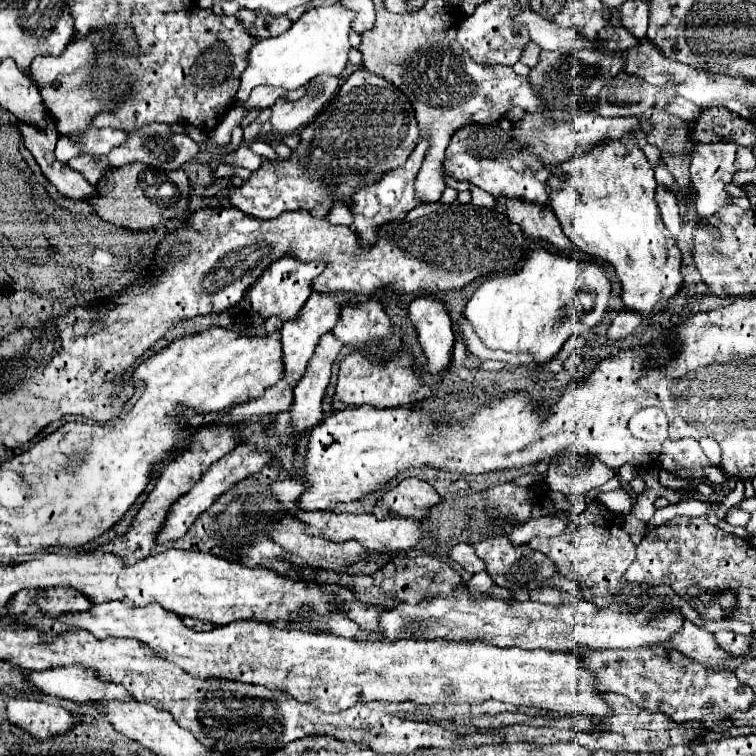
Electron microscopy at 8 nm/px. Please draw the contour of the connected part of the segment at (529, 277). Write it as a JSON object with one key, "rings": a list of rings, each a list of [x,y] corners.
{"rings":[[[540,245],[530,249],[526,263],[518,271],[504,271],[496,275],[488,275],[482,285],[476,289],[472,299],[468,301],[464,315],[472,321],[476,333],[480,335],[482,343],[490,349],[502,349],[510,353],[532,353],[534,363],[542,365],[552,359],[560,347],[568,341],[568,337],[592,329],[600,323],[604,311],[608,309],[608,295],[612,291],[610,273],[606,265],[600,261],[578,261],[564,253],[552,253]]]}

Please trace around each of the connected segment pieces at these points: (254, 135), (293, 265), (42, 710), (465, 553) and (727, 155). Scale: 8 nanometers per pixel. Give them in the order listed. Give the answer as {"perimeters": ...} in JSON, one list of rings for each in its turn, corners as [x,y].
{"perimeters":[[[[254,119],[248,127],[244,127],[244,145],[250,145],[252,141],[256,141],[258,137],[260,137],[260,127],[262,127],[262,123],[258,121],[258,119]]],[[[282,257],[278,261],[274,261],[264,275],[252,285],[252,289],[248,291],[248,299],[250,305],[256,313],[260,313],[262,317],[280,317],[282,321],[294,319],[298,315],[298,311],[302,309],[302,305],[308,301],[308,295],[312,293],[312,279],[318,277],[324,271],[324,263],[316,261],[316,263],[300,263],[292,257]]],[[[22,695],[8,699],[6,707],[8,721],[26,729],[36,739],[46,739],[58,733],[66,733],[78,717],[70,715],[66,709],[42,701],[30,701]]],[[[460,543],[460,545],[452,547],[450,557],[452,557],[460,567],[464,567],[468,573],[480,573],[480,571],[484,571],[484,563],[476,557],[472,545]]],[[[708,143],[708,145],[698,145],[692,151],[692,161],[690,161],[690,175],[692,183],[696,189],[696,213],[698,221],[708,221],[720,207],[728,205],[730,195],[724,191],[724,185],[732,183],[732,175],[736,173],[734,169],[734,157],[736,157],[736,143]]]]}

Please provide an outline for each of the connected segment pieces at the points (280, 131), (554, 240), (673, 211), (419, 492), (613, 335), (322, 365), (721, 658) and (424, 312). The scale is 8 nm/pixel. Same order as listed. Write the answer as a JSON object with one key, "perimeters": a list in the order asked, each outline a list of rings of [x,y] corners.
{"perimeters":[[[[318,75],[308,85],[304,85],[306,93],[298,101],[290,101],[280,97],[272,107],[272,129],[276,135],[288,135],[304,127],[308,121],[312,121],[318,111],[332,99],[332,95],[338,89],[338,77],[330,75]]],[[[496,199],[496,209],[504,213],[512,223],[534,239],[548,239],[558,251],[572,251],[572,241],[564,235],[564,229],[556,221],[550,207],[532,207],[532,203],[520,203],[520,199]]],[[[664,185],[658,187],[656,201],[658,201],[658,207],[660,207],[660,213],[662,213],[662,219],[664,219],[666,229],[680,229],[682,219],[680,219],[680,213],[678,213],[676,197]]],[[[408,477],[398,483],[398,487],[388,491],[382,501],[376,503],[374,515],[378,519],[388,519],[392,517],[390,513],[396,511],[398,517],[426,519],[438,503],[442,503],[442,497],[434,491],[432,485],[416,477]]],[[[622,309],[612,325],[608,327],[608,339],[620,339],[620,337],[626,337],[626,335],[632,335],[634,329],[640,325],[642,321],[642,315],[634,309]]],[[[332,333],[324,335],[324,339],[316,345],[316,355],[312,355],[312,363],[308,363],[308,371],[294,391],[292,425],[296,433],[316,427],[316,423],[322,421],[322,397],[330,383],[332,363],[340,349],[342,343]]],[[[686,621],[682,631],[672,637],[672,641],[668,643],[668,649],[676,649],[676,651],[684,653],[686,657],[690,657],[706,667],[712,667],[712,669],[726,667],[726,661],[734,659],[732,653],[718,647],[712,633],[696,627],[690,621]]],[[[420,295],[410,303],[410,321],[418,331],[430,371],[434,375],[446,371],[454,345],[452,319],[446,305],[434,295]]]]}

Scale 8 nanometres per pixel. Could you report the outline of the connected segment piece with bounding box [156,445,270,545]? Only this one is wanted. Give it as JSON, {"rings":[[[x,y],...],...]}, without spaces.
{"rings":[[[236,445],[230,453],[226,453],[220,461],[216,461],[208,473],[192,487],[192,491],[188,491],[188,495],[182,495],[176,503],[172,503],[174,507],[168,509],[168,519],[164,521],[164,527],[160,531],[160,535],[156,537],[156,545],[168,543],[168,541],[176,541],[180,537],[186,535],[186,531],[192,527],[192,523],[196,521],[196,517],[200,513],[204,513],[220,495],[224,495],[230,487],[234,487],[236,483],[240,483],[246,477],[256,475],[270,459],[270,451],[262,451],[262,449],[252,449],[250,445]]]}

